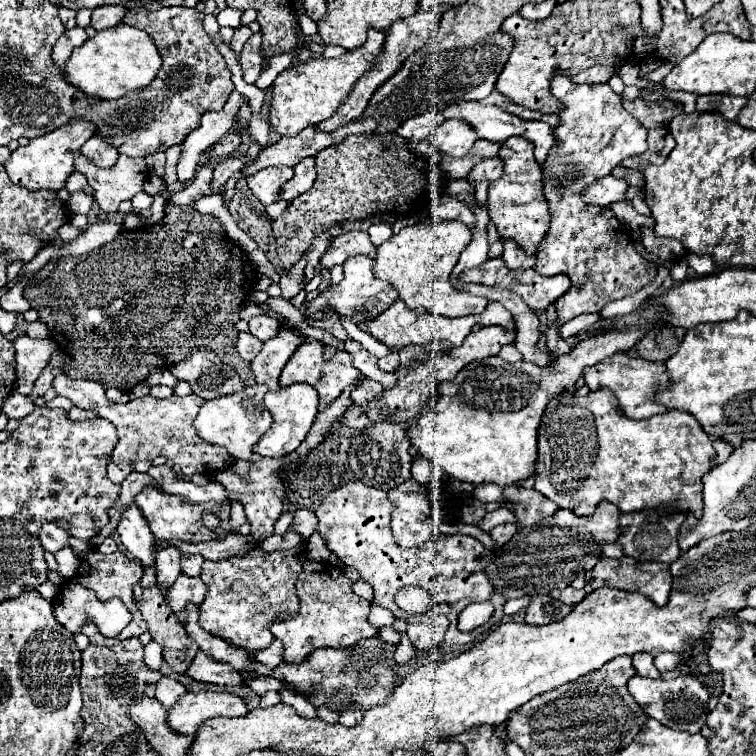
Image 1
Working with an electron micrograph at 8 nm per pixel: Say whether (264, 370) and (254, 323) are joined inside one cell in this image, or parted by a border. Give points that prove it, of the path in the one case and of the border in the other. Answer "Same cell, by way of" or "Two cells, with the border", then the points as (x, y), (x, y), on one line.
Two cells, with the border (262, 342), (266, 342), (267, 340), (270, 340), (271, 338), (278, 336), (278, 333), (282, 330), (282, 326)

